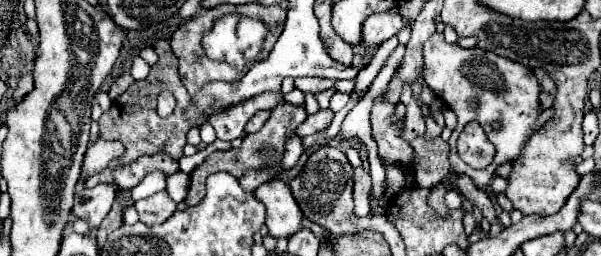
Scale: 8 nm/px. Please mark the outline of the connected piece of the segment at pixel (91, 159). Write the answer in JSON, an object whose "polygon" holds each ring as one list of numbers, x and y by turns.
{"polygon":[[98,137,96,143,92,143,84,155,84,163,82,163,82,183,92,177,94,173,102,173,114,159,124,155,124,145,120,141,108,141]]}

